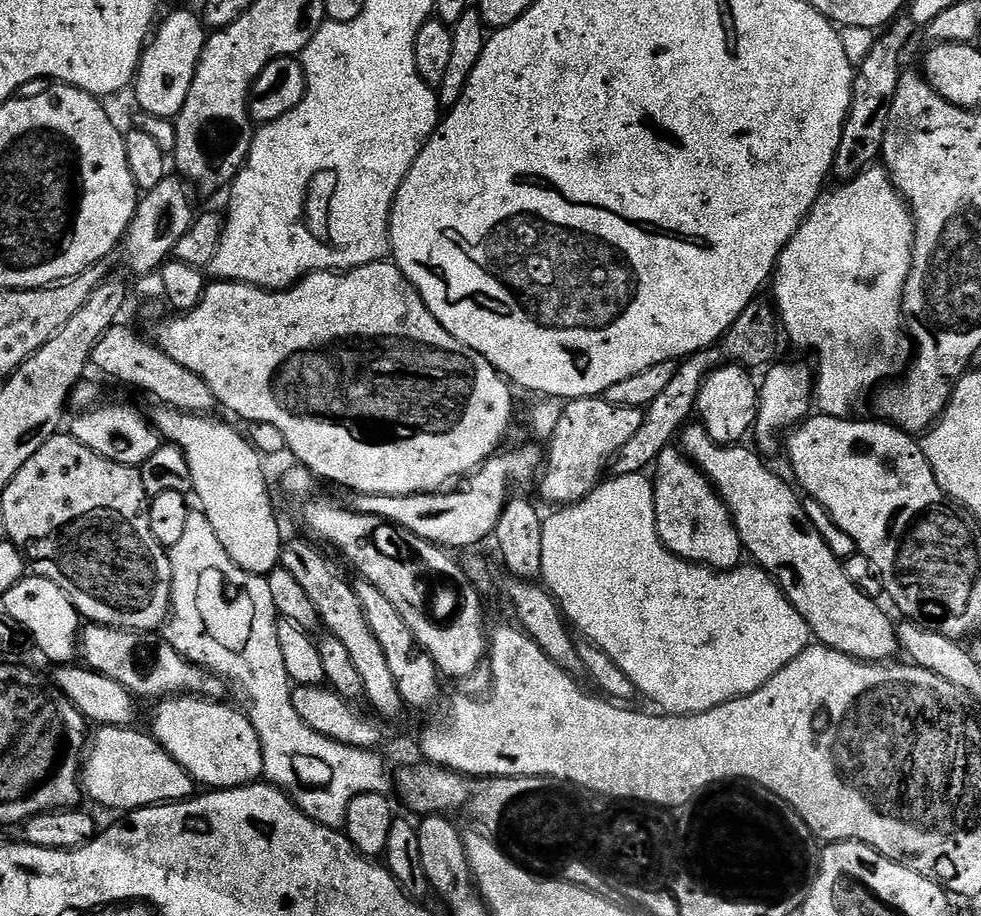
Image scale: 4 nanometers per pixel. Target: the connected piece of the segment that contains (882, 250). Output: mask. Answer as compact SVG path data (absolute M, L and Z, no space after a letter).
M873 166L866 172L861 172L859 176L852 180L841 183L840 188L825 191L818 199L816 204L808 212L808 217L804 224L794 234L794 238L780 252L780 258L776 262L774 275L770 280L770 289L776 295L774 307L782 321L782 328L785 333L792 335L792 344L796 348L801 348L804 352L813 352L816 355L815 367L818 371L814 376L814 404L817 409L825 416L838 416L848 418L860 404L860 395L867 388L875 389L885 382L891 381L897 374L903 373L906 368L906 361L909 359L910 352L904 349L906 344L906 321L904 319L904 287L908 281L908 275L912 269L912 251L916 241L916 221L912 218L912 209L904 203L903 196L897 192L891 179L883 167Z

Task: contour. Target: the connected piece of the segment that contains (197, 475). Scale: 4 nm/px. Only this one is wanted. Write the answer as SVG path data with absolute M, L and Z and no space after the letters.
M160 406L157 409L154 414L151 413L151 423L165 441L179 445L186 454L187 465L190 466L193 495L197 496L200 510L206 514L207 521L210 522L210 526L213 526L223 548L240 569L267 576L273 569L279 567L284 537L282 538L282 532L274 514L262 466L264 462L259 452L241 431L239 433L230 425L214 420L215 417L179 412L167 406Z

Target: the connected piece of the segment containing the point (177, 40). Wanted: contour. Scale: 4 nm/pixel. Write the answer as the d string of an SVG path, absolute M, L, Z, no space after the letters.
M172 12L159 21L154 35L149 39L140 66L136 69L134 89L139 111L149 112L158 118L172 120L186 106L186 94L190 94L190 82L198 70L206 39L206 25L199 15L192 12Z

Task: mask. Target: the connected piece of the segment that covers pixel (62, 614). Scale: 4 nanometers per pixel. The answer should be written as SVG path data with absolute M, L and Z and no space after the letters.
M35 574L25 575L2 598L2 607L8 611L10 618L22 622L28 631L31 643L40 647L40 652L48 660L53 660L53 665L68 666L72 659L78 656L78 637L82 631L82 617L70 602L70 598L54 582L44 576Z

